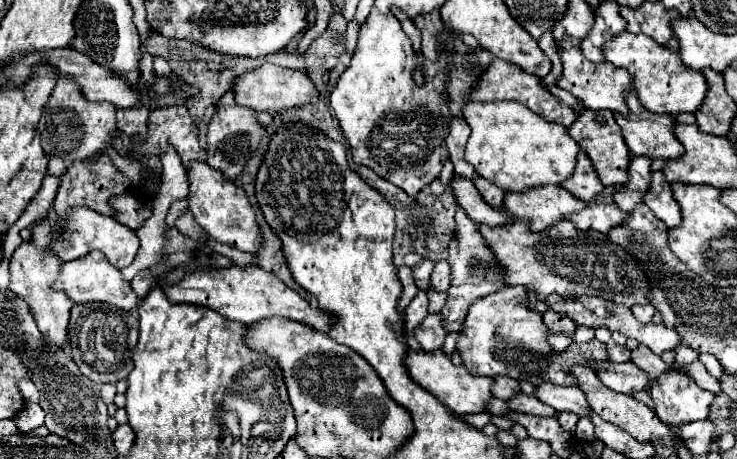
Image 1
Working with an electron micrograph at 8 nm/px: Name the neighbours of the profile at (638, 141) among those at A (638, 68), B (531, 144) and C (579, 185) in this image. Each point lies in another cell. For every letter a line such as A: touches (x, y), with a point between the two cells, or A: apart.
A: touches (647, 108)
B: apart
C: apart

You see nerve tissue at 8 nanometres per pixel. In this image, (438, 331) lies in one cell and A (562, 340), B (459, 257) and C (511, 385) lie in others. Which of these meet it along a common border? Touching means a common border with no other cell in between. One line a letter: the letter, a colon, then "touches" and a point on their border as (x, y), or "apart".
A: apart
B: touches (442, 323)
C: apart

